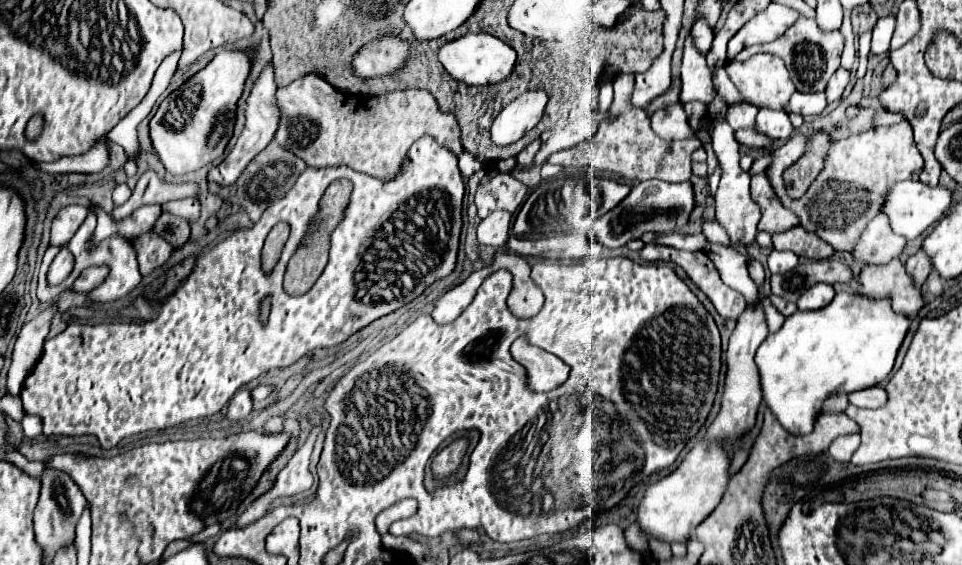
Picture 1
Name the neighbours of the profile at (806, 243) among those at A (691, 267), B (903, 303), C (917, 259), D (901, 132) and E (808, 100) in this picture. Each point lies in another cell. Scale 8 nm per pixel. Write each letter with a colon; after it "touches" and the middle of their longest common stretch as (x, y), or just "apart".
A: apart
B: apart
C: apart
D: touches (818, 235)
E: apart

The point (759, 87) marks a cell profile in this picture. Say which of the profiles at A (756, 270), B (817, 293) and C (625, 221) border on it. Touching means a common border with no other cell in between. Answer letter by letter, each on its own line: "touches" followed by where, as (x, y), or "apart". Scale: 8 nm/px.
A: apart
B: apart
C: apart

